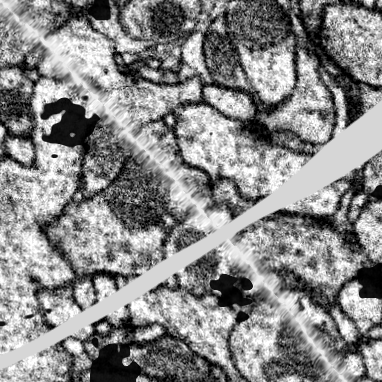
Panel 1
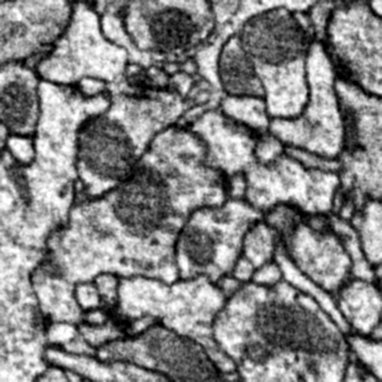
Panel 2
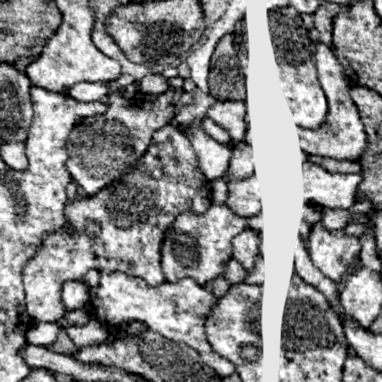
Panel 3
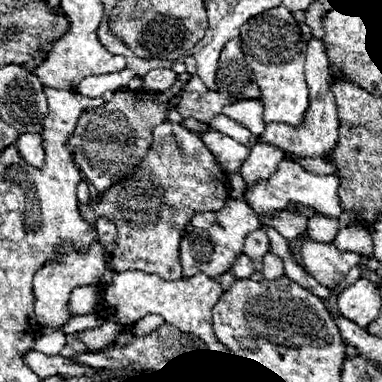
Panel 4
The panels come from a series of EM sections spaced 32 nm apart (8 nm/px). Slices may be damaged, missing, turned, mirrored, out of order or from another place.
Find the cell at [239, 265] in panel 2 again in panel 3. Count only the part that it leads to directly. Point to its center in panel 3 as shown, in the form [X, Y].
[235, 274]

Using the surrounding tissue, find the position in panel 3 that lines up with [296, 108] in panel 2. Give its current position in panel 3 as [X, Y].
[315, 116]

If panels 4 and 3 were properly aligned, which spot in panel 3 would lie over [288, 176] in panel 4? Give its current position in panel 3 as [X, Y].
[311, 175]

